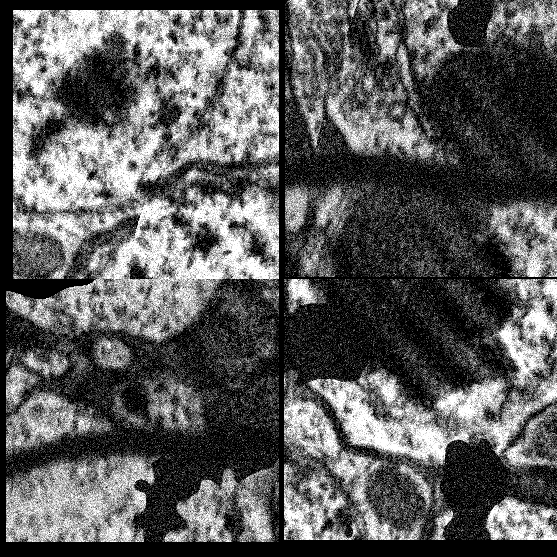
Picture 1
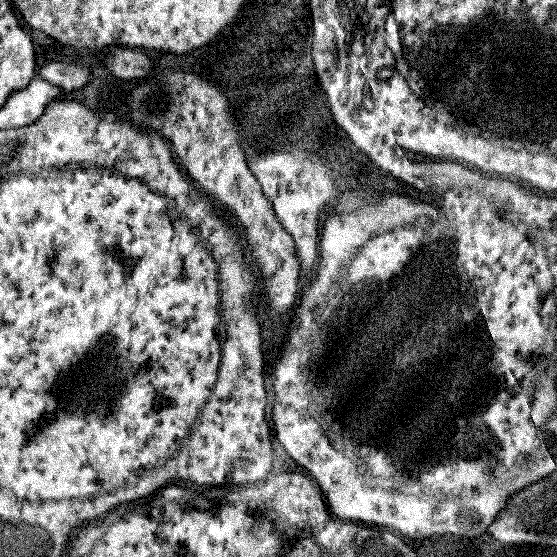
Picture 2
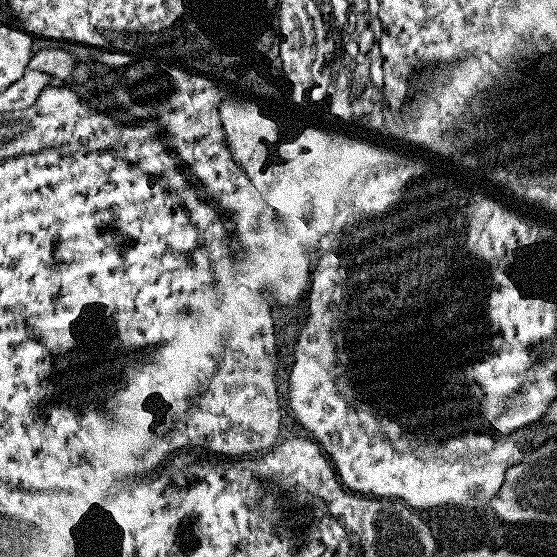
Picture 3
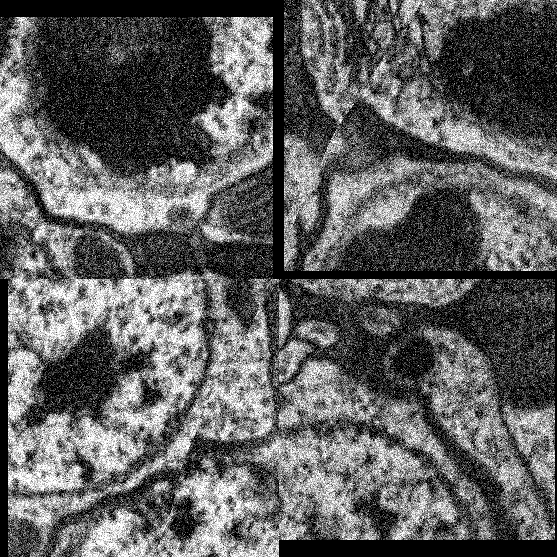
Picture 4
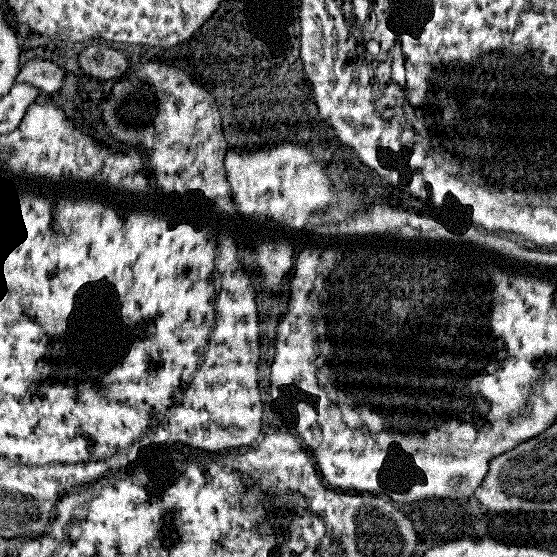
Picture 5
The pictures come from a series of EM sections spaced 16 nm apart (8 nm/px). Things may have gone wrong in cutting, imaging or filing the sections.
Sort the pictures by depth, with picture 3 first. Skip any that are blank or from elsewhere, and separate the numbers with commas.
3, 5, 4, 2, 1

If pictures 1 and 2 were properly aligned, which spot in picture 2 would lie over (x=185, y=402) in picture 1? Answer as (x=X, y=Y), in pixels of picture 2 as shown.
(x=206, y=103)

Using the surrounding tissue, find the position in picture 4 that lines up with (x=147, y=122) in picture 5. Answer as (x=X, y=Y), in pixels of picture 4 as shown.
(x=423, y=372)

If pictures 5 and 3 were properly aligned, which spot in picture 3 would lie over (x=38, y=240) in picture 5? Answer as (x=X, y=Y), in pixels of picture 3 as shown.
(x=41, y=267)

